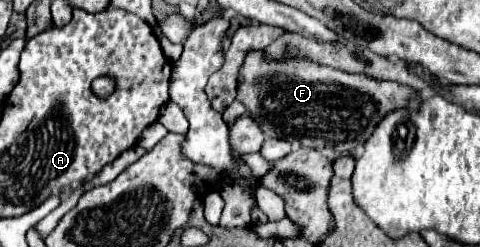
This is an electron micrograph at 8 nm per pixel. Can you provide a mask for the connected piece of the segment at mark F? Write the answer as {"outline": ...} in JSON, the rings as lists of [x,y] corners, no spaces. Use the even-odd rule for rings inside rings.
{"outline":[[[245,25],[239,27],[231,39],[231,47],[227,49],[225,65],[219,73],[239,71],[245,79],[237,87],[237,99],[223,111],[223,121],[231,127],[235,119],[249,115],[259,123],[259,127],[269,137],[301,141],[301,139],[319,139],[327,145],[339,145],[345,141],[355,141],[355,145],[363,143],[371,137],[379,119],[383,119],[389,111],[401,107],[419,107],[421,97],[411,87],[403,87],[391,81],[377,81],[363,75],[349,75],[343,71],[335,71],[329,67],[307,67],[299,69],[299,61],[291,59],[291,63],[281,61],[263,61],[263,49],[275,41],[283,29],[271,25]]]}

